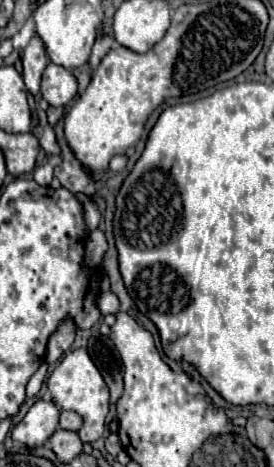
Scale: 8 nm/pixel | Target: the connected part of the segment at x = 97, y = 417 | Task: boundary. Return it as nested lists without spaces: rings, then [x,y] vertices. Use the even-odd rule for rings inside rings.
[[[75,349],[69,355],[65,355],[59,365],[53,367],[49,379],[47,379],[47,389],[51,393],[51,399],[59,409],[75,411],[83,417],[83,427],[77,431],[79,439],[83,443],[93,443],[103,437],[105,431],[105,419],[109,413],[109,389],[99,373],[99,369],[93,365],[91,357],[87,355],[85,349]]]

